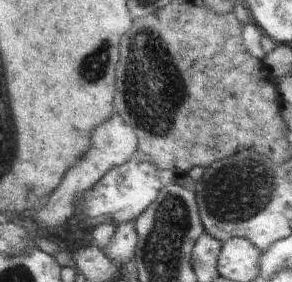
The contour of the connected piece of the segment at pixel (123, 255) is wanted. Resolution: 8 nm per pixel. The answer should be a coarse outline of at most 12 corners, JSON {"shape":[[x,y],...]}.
{"shape":[[135,222],[116,226],[103,252],[114,265],[132,262]]}

